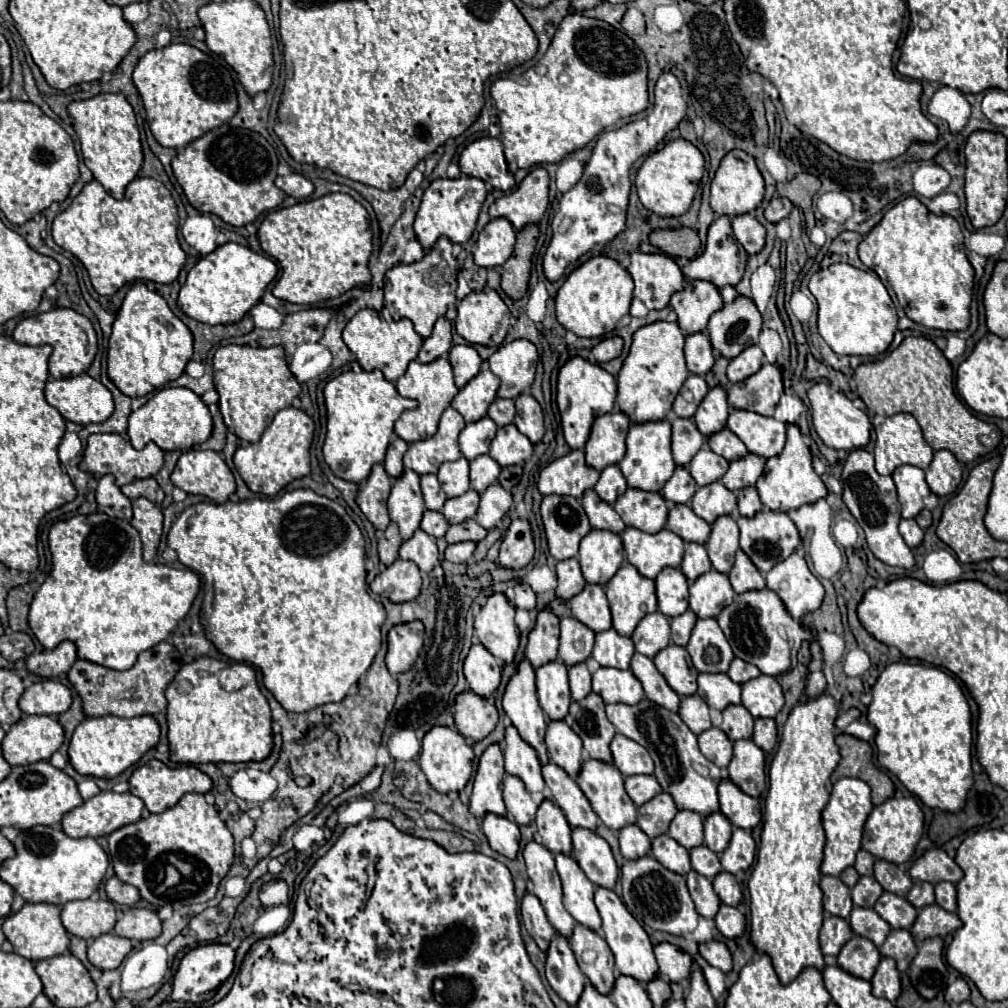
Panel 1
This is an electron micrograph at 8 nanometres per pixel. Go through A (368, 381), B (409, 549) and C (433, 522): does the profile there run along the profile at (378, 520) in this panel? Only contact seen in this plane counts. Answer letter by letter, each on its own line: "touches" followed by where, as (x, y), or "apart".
A: touches (370, 471)
B: apart
C: apart

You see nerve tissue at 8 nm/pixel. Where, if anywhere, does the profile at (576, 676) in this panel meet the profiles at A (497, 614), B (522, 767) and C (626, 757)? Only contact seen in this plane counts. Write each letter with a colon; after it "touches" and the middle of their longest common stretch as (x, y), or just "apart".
A: apart
B: apart
C: apart

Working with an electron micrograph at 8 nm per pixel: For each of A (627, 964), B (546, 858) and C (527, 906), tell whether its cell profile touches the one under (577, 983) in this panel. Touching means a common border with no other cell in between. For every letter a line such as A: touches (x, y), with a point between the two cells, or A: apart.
A: apart
B: touches (562, 934)
C: touches (550, 941)

